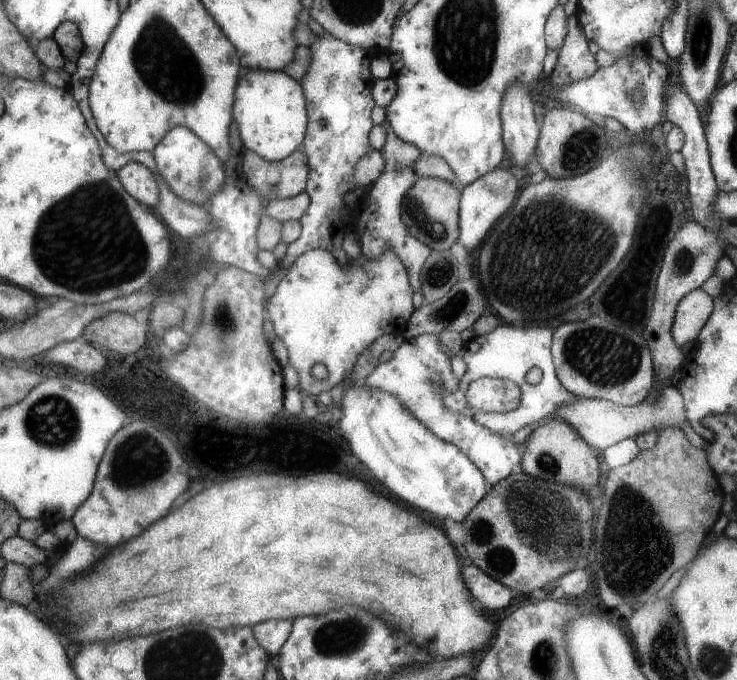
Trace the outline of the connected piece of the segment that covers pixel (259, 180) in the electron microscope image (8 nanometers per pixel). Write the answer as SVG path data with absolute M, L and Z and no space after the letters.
M300 148L282 161L267 161L254 152L245 155L244 178L264 199L288 199L307 189L310 159Z

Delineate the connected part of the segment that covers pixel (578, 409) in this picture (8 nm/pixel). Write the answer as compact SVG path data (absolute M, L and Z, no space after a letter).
M672 384L660 392L656 402L644 400L638 404L623 407L607 400L580 397L580 402L572 402L572 406L560 406L560 410L556 410L550 417L544 417L544 422L552 420L552 417L568 422L591 443L593 448L605 450L620 441L639 437L640 434L648 434L652 430L662 432L667 428L681 428L682 423L687 420L687 408L683 393L679 387Z

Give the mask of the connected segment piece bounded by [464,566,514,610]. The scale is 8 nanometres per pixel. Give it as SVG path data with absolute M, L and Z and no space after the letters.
M464 566L464 578L468 578L468 588L480 602L484 602L486 608L502 610L510 604L514 591L488 576L480 568Z

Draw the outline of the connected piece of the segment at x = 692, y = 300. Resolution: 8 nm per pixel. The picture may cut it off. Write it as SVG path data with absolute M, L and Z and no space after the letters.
M694 289L679 302L672 334L680 347L695 341L715 312L715 300L702 289Z

